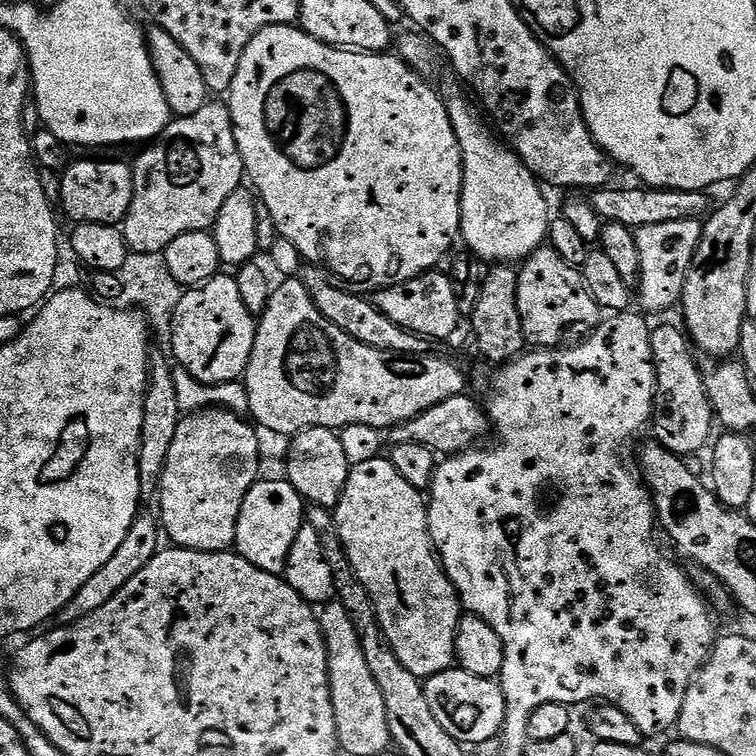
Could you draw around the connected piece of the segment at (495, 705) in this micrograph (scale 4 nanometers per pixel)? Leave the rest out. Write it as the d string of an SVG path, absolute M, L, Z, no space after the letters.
M459 666L447 668L424 680L424 693L430 711L438 721L438 726L450 734L458 743L471 746L482 746L488 740L497 739L504 727L506 706L504 692L496 680L478 678L478 674L466 674Z

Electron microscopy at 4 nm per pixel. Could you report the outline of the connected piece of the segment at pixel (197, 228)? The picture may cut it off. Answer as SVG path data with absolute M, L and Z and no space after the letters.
M209 102L189 116L177 116L161 136L157 136L143 149L132 168L132 201L130 210L124 215L122 227L129 249L133 253L163 253L174 238L187 232L207 232L218 218L218 210L234 190L242 187L246 180L242 154L234 138L232 115L227 103Z

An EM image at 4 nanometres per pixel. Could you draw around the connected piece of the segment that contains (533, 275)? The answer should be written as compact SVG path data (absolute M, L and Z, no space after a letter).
M542 246L527 260L518 272L518 314L522 318L525 341L533 349L571 346L589 336L602 322L602 309L590 294L583 271L577 265L568 264L550 246Z

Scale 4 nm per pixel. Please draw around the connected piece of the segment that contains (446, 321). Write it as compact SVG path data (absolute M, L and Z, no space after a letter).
M440 270L425 272L422 276L416 276L405 284L395 284L389 288L381 288L375 293L374 303L390 322L402 326L419 336L427 336L433 342L444 340L456 332L456 327L462 321L462 315L458 310L458 303L454 298L454 286L451 278Z

